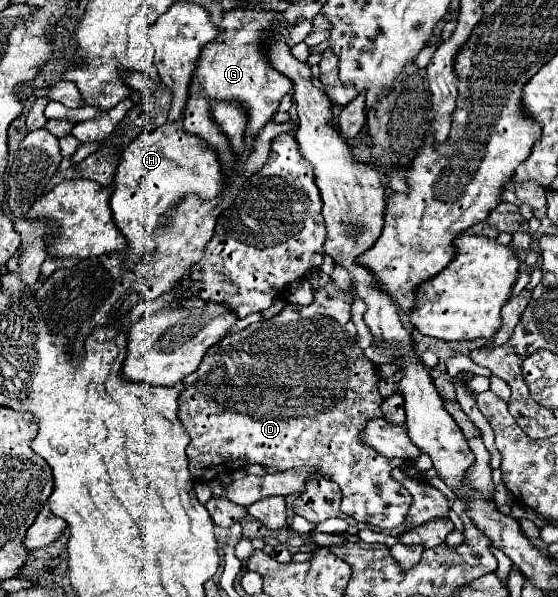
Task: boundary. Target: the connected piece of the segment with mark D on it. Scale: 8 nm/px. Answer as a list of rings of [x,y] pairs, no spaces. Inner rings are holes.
[[[331,281],[325,287],[319,287],[319,289],[313,291],[313,303],[311,305],[299,307],[299,305],[289,303],[273,319],[263,319],[259,323],[249,325],[247,329],[243,329],[239,333],[229,333],[227,337],[223,337],[221,341],[211,345],[211,349],[205,353],[199,369],[195,373],[187,375],[187,379],[183,379],[185,389],[181,391],[181,397],[179,397],[179,421],[185,425],[185,429],[191,437],[191,443],[187,445],[187,457],[189,457],[189,473],[191,473],[193,481],[197,481],[197,483],[213,481],[213,479],[221,477],[223,473],[233,473],[233,471],[241,469],[241,463],[245,463],[245,465],[257,463],[257,465],[263,465],[263,467],[277,467],[279,471],[293,469],[293,467],[315,467],[319,473],[333,479],[341,487],[341,493],[343,493],[341,511],[345,515],[353,517],[359,523],[375,525],[375,527],[381,527],[381,529],[393,529],[393,527],[399,527],[403,523],[403,519],[409,511],[409,505],[411,505],[411,493],[407,493],[407,489],[401,483],[391,479],[391,469],[403,465],[404,461],[399,458],[383,457],[383,455],[375,453],[375,449],[371,449],[371,447],[363,445],[363,441],[359,441],[359,433],[363,431],[363,425],[367,425],[367,421],[371,417],[381,417],[379,407],[381,407],[383,397],[381,397],[379,387],[377,387],[377,383],[381,379],[377,369],[365,357],[363,349],[359,349],[355,345],[357,329],[351,321],[351,305],[353,305],[355,299],[357,299],[355,293],[341,291]]]

